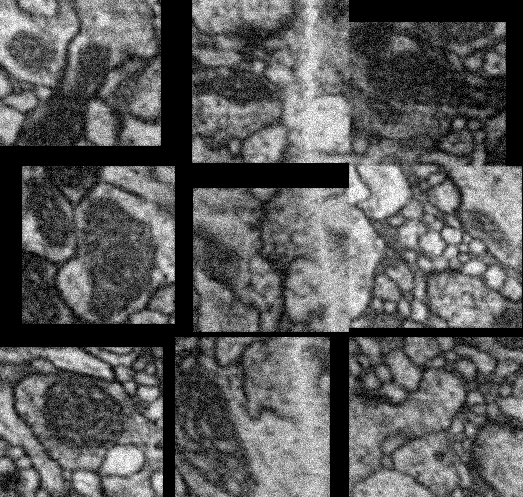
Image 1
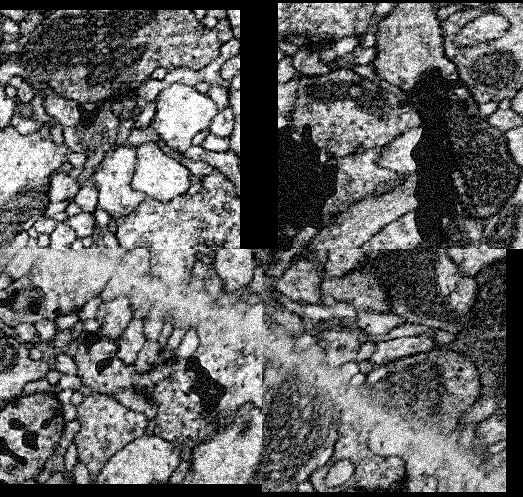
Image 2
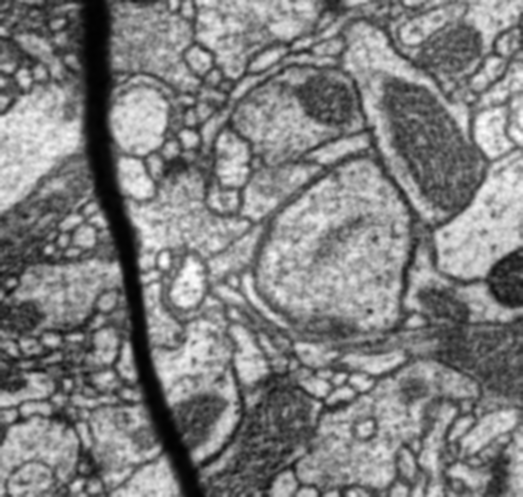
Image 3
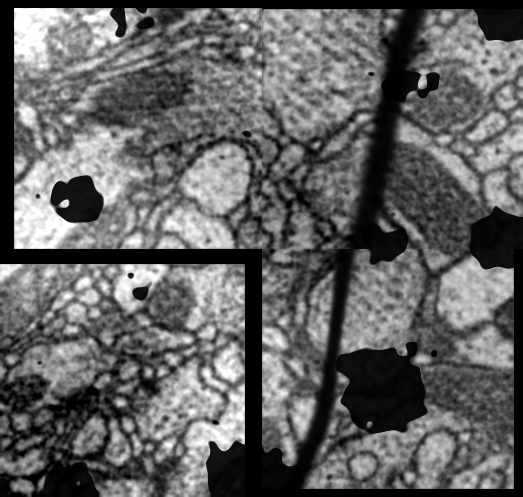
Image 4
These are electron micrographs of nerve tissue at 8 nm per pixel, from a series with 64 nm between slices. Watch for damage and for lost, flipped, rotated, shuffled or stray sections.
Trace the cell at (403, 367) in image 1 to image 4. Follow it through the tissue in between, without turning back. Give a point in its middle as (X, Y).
(117, 452)

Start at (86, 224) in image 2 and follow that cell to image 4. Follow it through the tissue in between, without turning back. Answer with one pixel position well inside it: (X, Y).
(91, 297)

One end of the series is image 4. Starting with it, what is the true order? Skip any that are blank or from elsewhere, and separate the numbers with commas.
4, 3, 2, 1

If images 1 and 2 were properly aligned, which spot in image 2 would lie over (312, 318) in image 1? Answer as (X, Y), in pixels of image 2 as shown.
(230, 282)

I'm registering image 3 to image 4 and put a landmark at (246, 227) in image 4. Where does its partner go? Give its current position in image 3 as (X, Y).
(163, 166)

